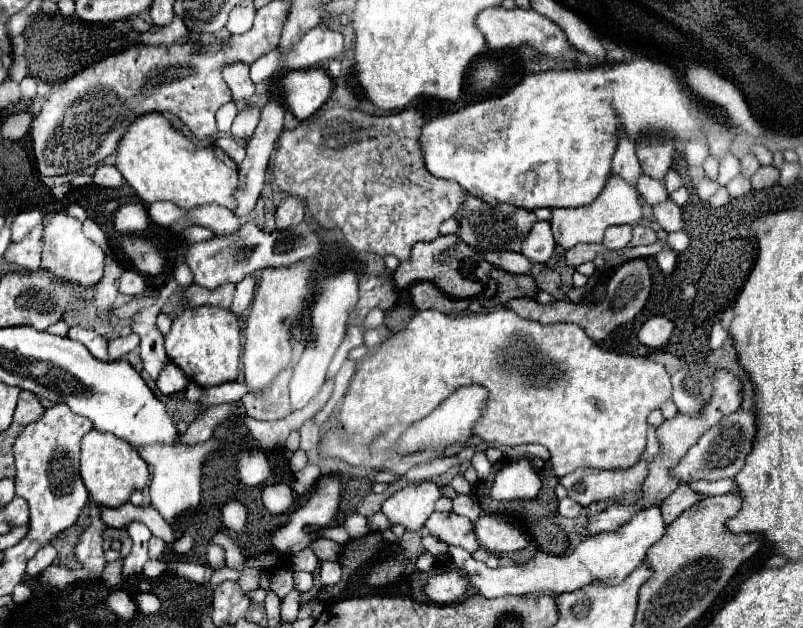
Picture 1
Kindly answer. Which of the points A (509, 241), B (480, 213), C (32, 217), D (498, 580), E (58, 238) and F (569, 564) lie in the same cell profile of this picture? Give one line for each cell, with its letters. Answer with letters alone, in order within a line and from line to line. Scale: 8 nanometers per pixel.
A B
C
D F
E

